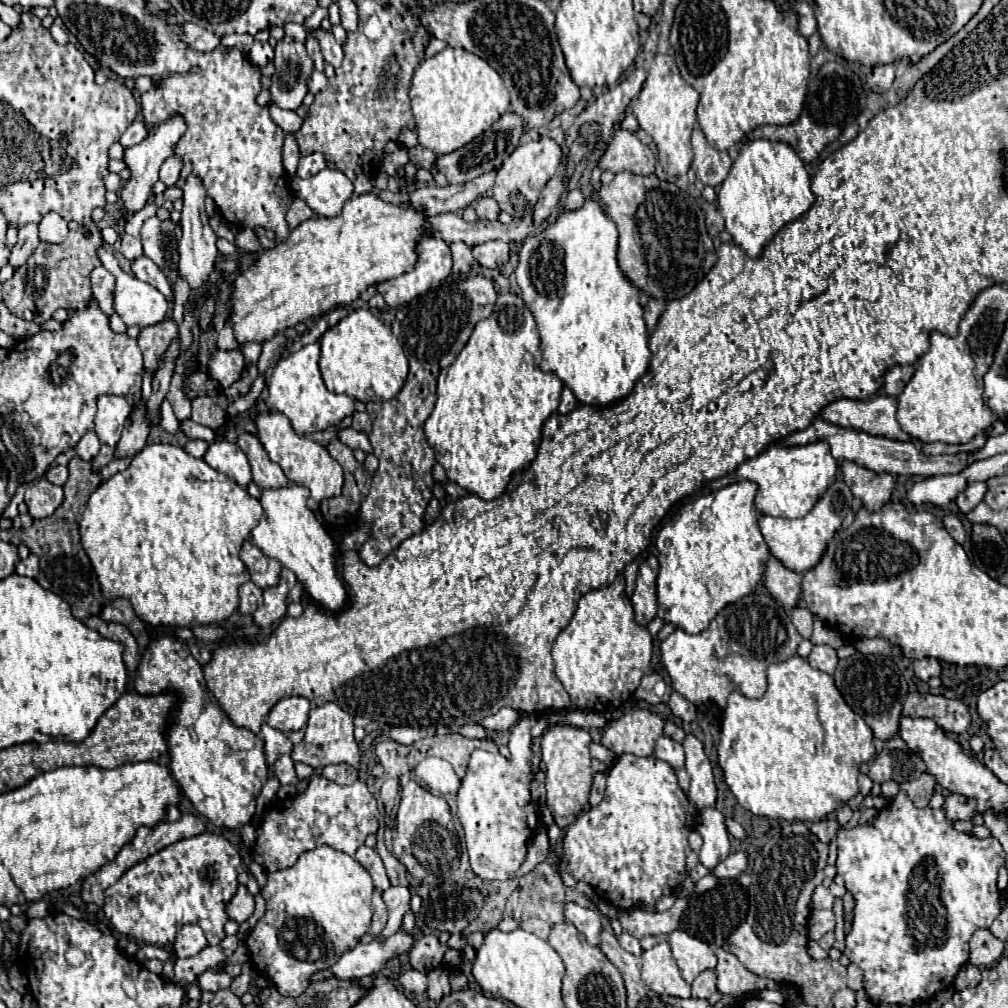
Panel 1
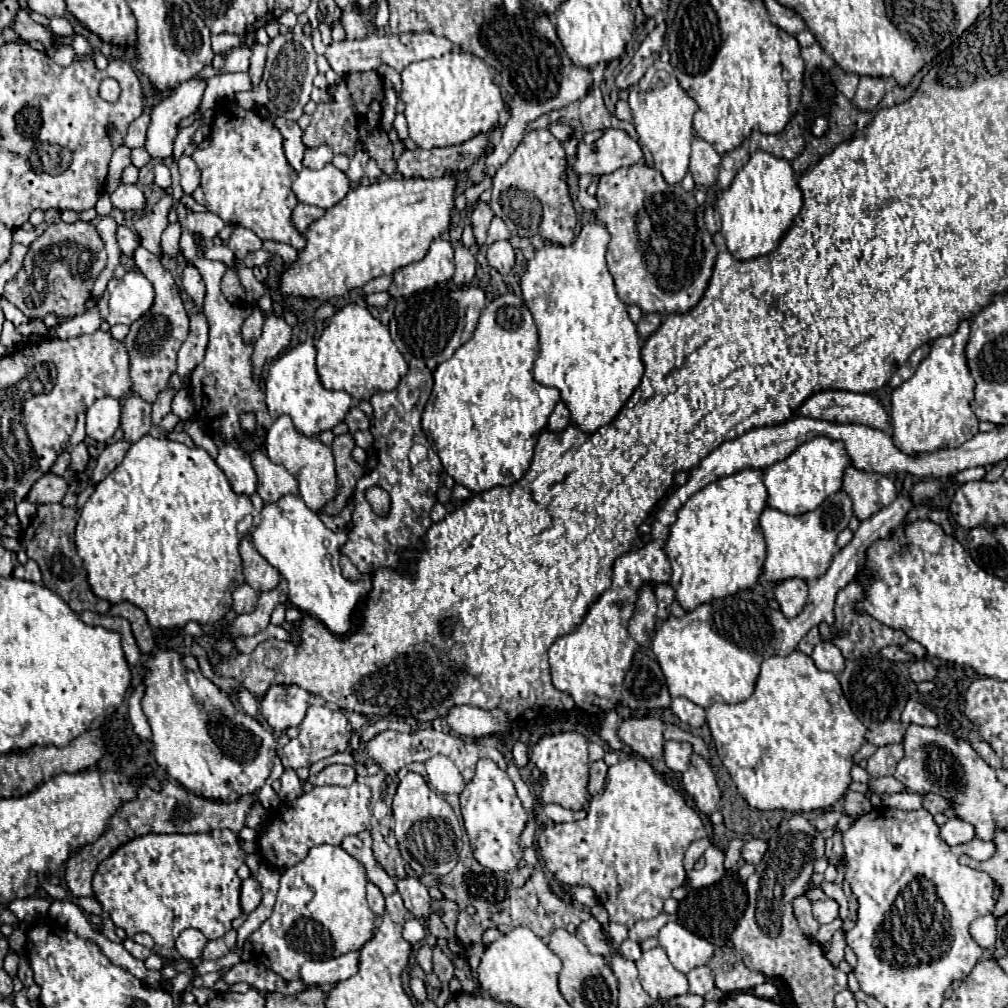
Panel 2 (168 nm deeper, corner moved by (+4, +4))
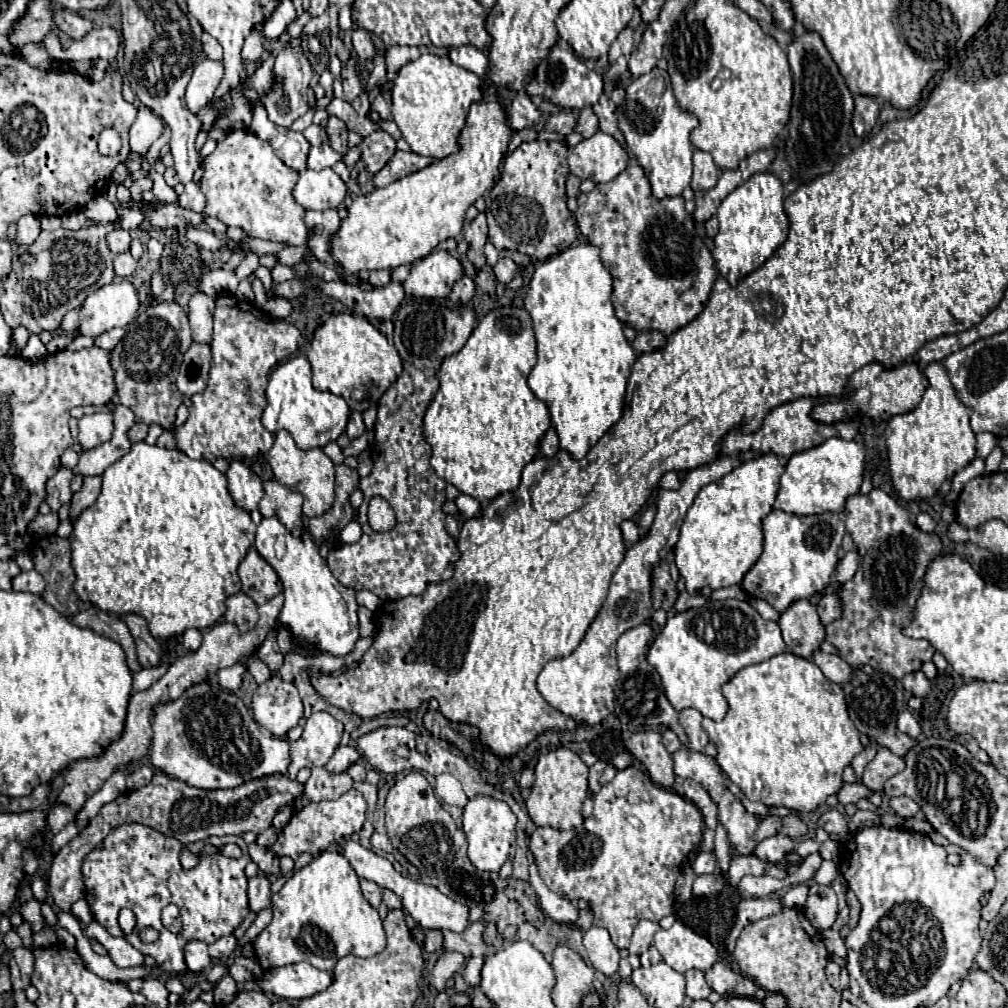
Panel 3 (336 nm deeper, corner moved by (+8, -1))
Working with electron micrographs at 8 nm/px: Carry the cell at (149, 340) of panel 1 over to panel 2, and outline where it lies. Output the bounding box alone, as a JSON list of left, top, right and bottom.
[123,246,189,404]

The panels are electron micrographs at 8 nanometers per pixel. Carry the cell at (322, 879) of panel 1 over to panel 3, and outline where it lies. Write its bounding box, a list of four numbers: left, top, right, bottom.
[253,851,385,969]

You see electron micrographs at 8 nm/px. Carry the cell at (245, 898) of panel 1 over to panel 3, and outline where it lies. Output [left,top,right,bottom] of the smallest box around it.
[247,875,271,913]

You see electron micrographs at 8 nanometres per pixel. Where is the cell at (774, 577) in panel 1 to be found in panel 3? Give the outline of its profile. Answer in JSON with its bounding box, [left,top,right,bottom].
[779,599,825,659]

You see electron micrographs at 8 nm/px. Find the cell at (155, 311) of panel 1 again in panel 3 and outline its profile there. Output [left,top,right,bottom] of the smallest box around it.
[79,281,139,337]

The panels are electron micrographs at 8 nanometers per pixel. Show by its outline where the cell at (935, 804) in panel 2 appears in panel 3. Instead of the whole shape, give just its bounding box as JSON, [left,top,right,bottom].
[889,797,921,817]

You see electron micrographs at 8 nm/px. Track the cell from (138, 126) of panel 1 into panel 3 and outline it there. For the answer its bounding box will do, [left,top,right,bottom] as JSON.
[129,105,165,155]

